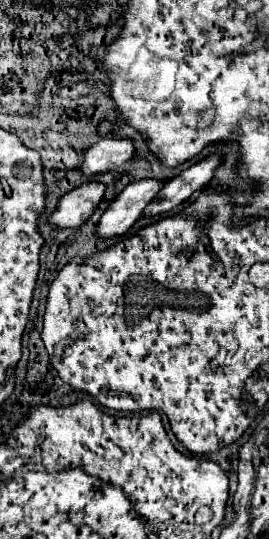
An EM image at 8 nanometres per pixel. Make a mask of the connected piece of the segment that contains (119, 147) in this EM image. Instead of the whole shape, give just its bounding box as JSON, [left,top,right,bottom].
[81,137,135,175]

